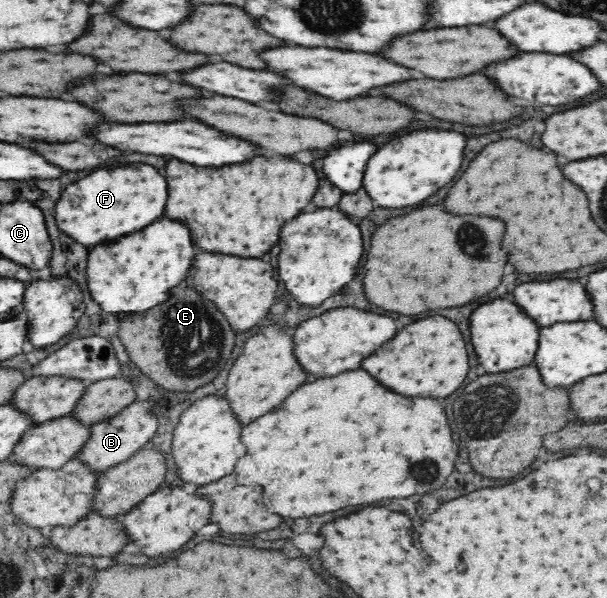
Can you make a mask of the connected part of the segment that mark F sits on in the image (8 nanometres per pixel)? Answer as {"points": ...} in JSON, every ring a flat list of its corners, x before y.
{"points":[[150,165,100,169,74,185,66,187,62,197,56,201,54,217,62,233,68,233,80,245,104,245,128,233,134,233,164,213,166,181]]}

